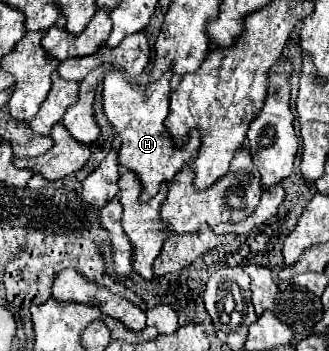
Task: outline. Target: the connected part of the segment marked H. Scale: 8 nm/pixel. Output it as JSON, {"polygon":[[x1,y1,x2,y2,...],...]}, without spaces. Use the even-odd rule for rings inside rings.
{"polygon":[[111,71,103,81,103,113,115,131,115,137,121,139,119,147,119,165,133,171,141,183,139,199,149,201,159,193,161,183,169,183,185,165,193,161,199,149,199,133,191,133,191,141,175,147,173,139,165,131,165,117,169,111,169,83,171,73,165,73,159,81,149,83,149,87,133,85,119,71]]}

